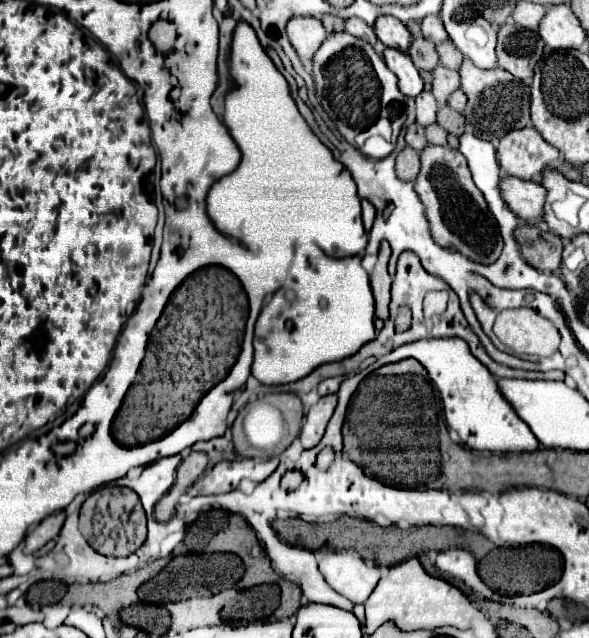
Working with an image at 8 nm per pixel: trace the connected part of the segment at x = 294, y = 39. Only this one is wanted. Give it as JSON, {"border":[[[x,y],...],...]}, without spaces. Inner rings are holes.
{"border":[[[294,17],[288,21],[286,31],[292,47],[304,63],[312,63],[312,53],[316,53],[316,49],[320,49],[320,43],[328,39],[322,21],[316,17]]]}

